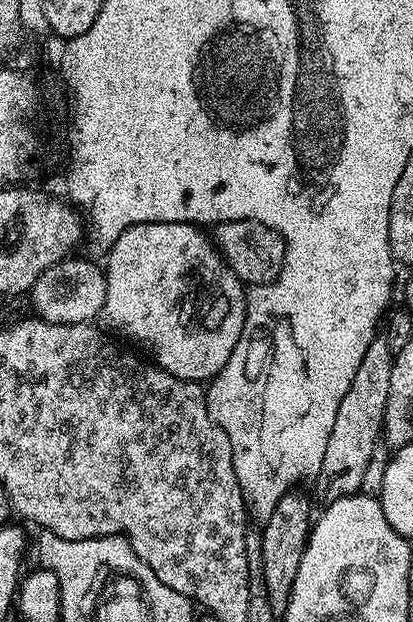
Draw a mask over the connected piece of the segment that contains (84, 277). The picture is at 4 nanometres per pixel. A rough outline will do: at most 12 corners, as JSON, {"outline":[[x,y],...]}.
{"outline":[[65,258],[28,291],[52,324],[90,322],[106,295],[103,267]]}

